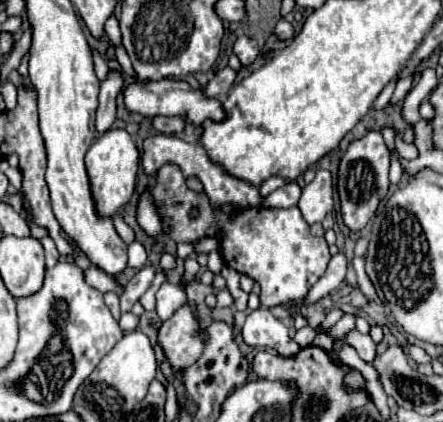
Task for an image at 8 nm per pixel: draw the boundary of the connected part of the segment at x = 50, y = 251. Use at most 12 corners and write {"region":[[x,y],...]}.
{"region":[[42,237],[46,267],[54,267],[60,257],[50,237]]}

